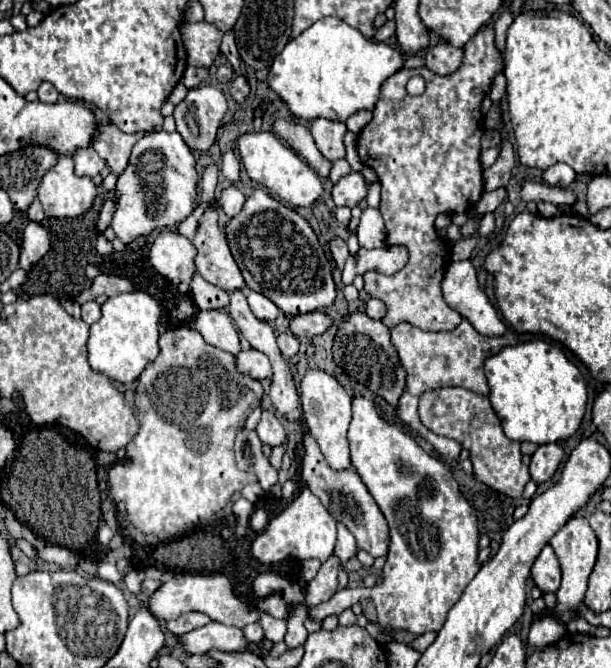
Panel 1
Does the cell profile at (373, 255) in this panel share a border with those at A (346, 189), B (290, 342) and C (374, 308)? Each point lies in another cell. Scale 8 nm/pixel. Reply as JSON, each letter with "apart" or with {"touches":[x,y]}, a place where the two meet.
{"A":"apart","B":"apart","C":"apart"}

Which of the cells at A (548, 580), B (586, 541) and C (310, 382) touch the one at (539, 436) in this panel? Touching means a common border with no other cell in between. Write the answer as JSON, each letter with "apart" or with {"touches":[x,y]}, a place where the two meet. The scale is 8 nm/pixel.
{"A":"apart","B":"apart","C":"apart"}

